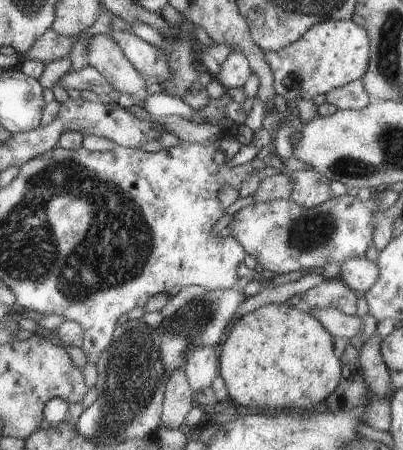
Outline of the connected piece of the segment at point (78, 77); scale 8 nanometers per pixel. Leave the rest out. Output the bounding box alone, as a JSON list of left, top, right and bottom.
[59,66,112,99]

